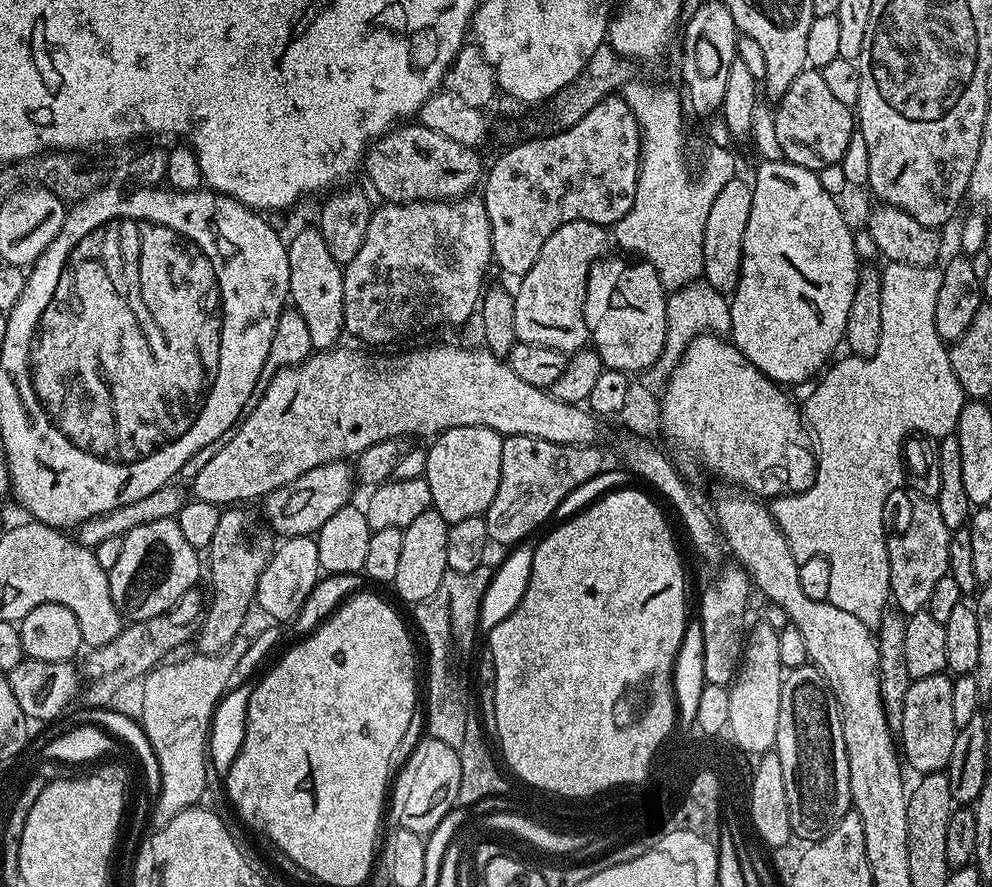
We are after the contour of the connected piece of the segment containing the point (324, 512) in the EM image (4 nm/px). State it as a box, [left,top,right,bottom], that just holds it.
[263,463,354,538]

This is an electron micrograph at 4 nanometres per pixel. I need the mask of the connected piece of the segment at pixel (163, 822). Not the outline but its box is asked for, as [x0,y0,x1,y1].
[138,634,253,828]

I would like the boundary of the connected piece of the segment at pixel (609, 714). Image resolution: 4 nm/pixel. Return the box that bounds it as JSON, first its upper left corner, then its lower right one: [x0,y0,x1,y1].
[486,487,690,792]

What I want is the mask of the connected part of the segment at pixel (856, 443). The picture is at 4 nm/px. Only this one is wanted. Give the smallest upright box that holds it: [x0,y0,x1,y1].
[770,262,966,630]

